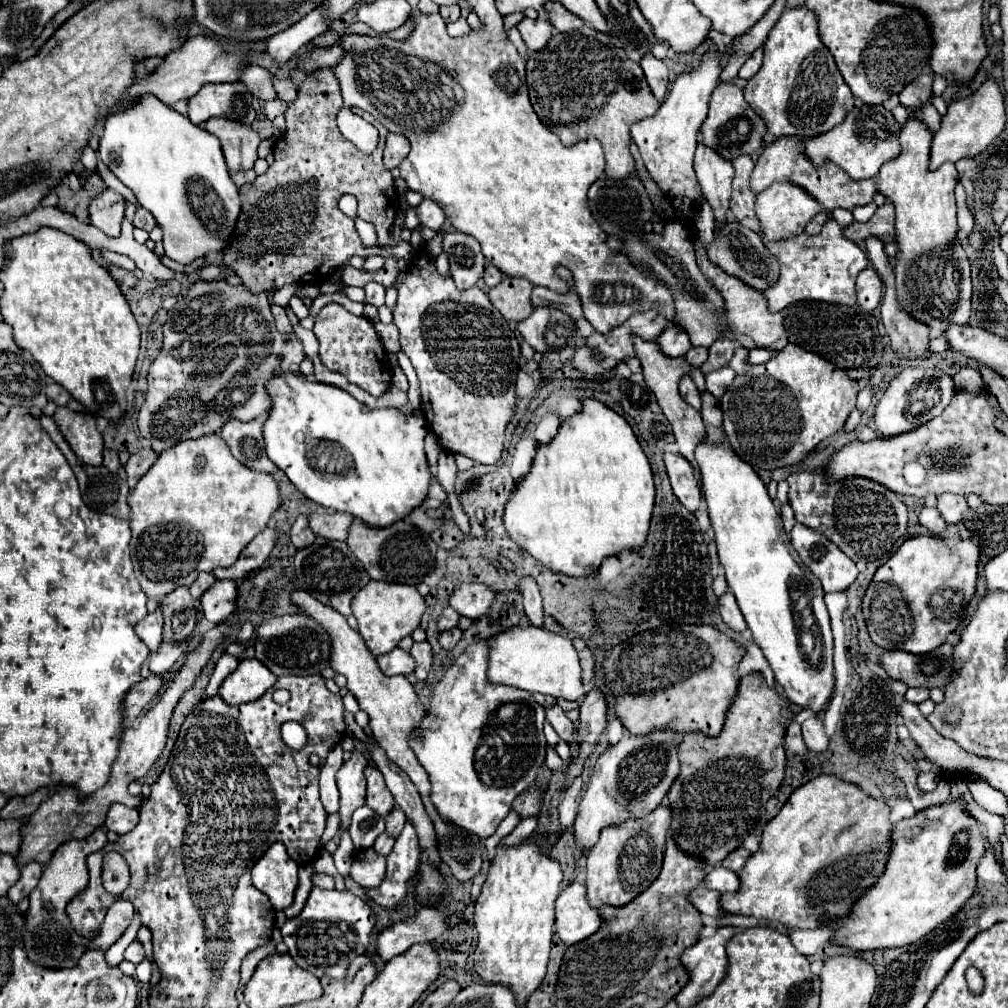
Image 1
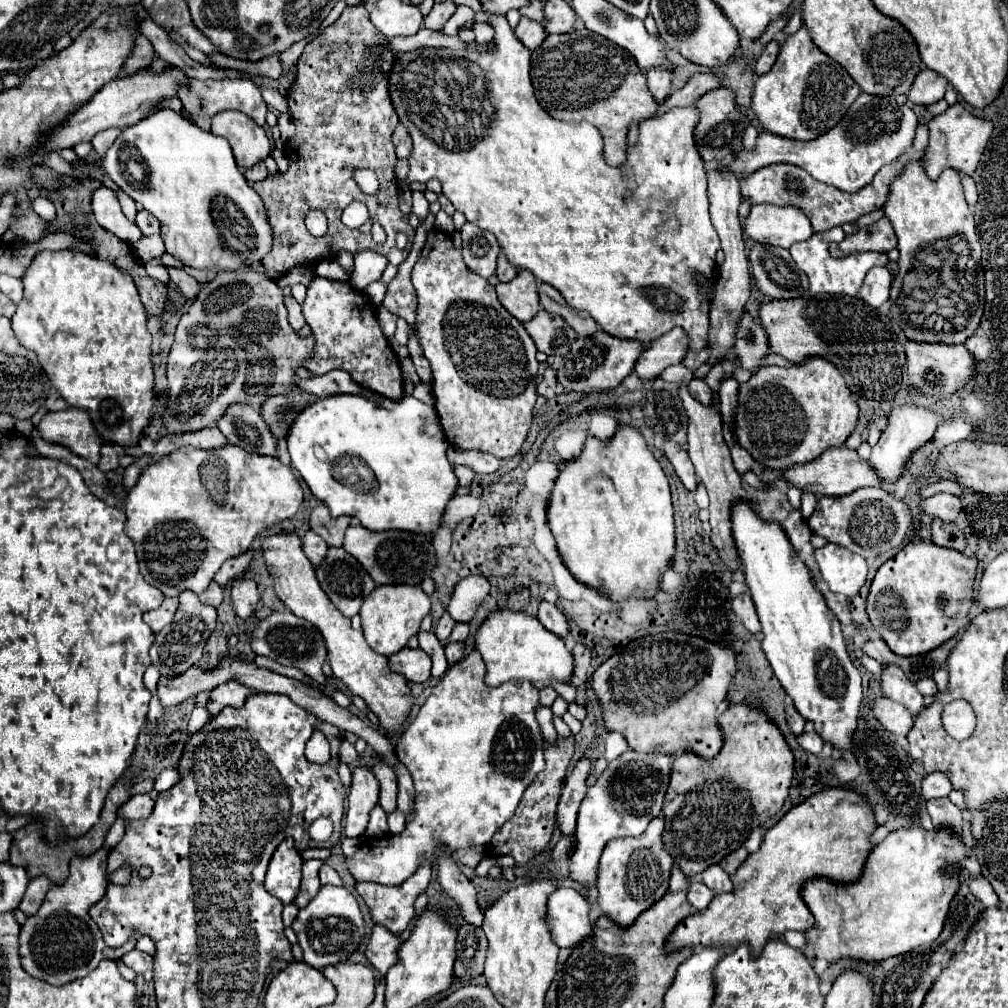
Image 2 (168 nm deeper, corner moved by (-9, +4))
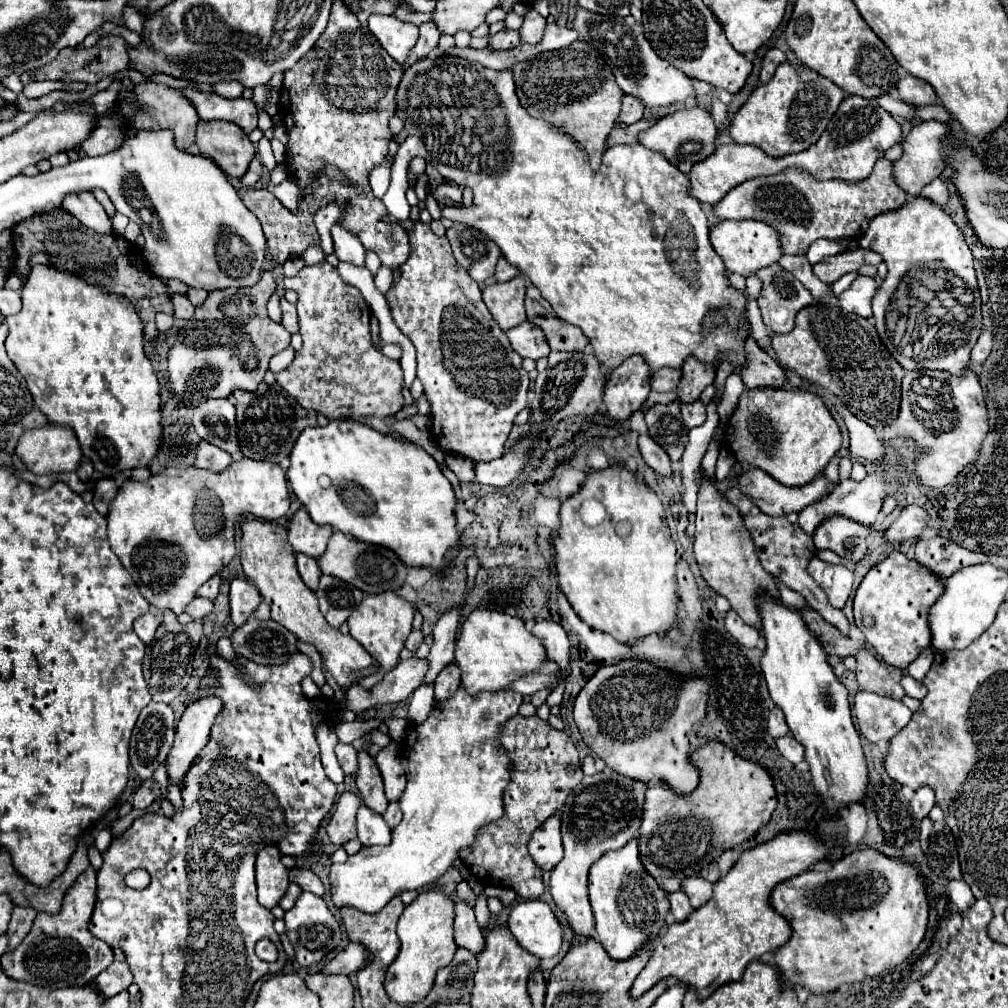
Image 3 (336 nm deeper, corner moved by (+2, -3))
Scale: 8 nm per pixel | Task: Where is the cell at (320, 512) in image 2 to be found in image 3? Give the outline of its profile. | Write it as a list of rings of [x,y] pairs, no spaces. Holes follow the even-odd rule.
[[[301,508],[295,512],[293,520],[291,520],[291,528],[289,528],[289,542],[293,546],[295,552],[303,552],[307,556],[319,558],[325,548],[327,548],[327,540],[331,538],[333,528],[331,526],[319,526],[315,524],[307,510]]]

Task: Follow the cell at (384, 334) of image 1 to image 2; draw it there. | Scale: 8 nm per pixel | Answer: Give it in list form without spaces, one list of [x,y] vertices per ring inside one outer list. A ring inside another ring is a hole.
[[[378,307],[378,323],[384,331],[386,337],[394,337],[394,331],[396,331],[396,315],[390,313],[386,307]]]

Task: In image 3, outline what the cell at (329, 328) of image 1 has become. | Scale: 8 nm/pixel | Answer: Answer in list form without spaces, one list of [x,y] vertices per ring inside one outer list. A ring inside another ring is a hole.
[[[315,264],[315,266],[303,266],[297,276],[285,278],[285,288],[295,290],[299,294],[297,300],[297,314],[303,336],[303,346],[295,354],[295,360],[289,368],[277,374],[277,382],[303,406],[309,410],[323,412],[327,418],[341,418],[341,416],[373,416],[373,418],[385,418],[389,414],[397,414],[403,408],[403,372],[397,360],[391,360],[383,356],[379,350],[373,348],[371,334],[369,334],[369,320],[371,310],[367,302],[363,300],[361,292],[349,284],[345,284],[337,270],[327,264]]]

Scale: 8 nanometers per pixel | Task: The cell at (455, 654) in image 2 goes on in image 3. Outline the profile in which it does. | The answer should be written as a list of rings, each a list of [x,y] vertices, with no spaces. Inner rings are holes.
[[[451,662],[435,678],[435,700],[449,698],[459,688],[459,684],[461,684],[461,670],[455,666],[455,662]]]

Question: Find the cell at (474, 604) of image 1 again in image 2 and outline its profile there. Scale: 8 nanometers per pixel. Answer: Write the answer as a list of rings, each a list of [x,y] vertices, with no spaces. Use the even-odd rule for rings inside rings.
[[[470,575],[462,579],[452,593],[452,601],[448,605],[448,613],[456,623],[470,623],[478,605],[488,595],[490,583],[482,575]]]

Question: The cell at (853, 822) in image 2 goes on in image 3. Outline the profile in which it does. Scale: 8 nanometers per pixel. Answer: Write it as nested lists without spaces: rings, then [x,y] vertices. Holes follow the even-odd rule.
[[[785,830],[769,842],[745,850],[737,864],[713,884],[711,906],[703,904],[693,910],[685,922],[671,924],[667,932],[657,938],[649,962],[633,982],[633,998],[669,976],[695,986],[699,998],[707,998],[721,984],[737,982],[751,960],[759,960],[765,952],[775,952],[791,938],[789,922],[781,918],[769,902],[773,888],[783,880],[811,870],[811,866],[829,852],[831,848],[809,830]]]

